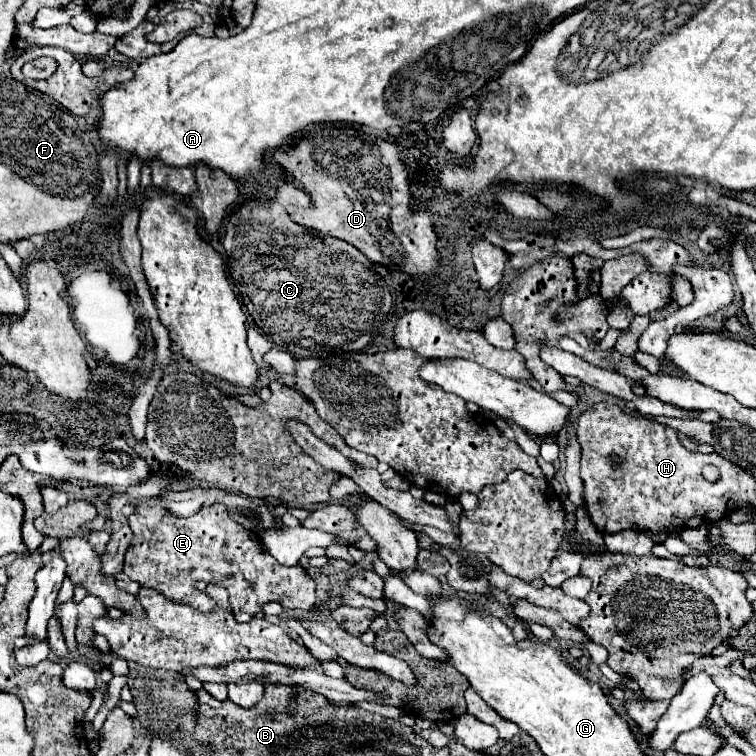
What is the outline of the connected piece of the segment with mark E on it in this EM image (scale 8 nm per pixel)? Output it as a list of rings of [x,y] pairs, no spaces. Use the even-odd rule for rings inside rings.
[[[143,499],[135,507],[135,513],[129,517],[129,527],[133,531],[133,541],[125,553],[125,567],[123,567],[125,575],[143,587],[157,589],[159,593],[163,593],[167,599],[175,603],[189,603],[195,609],[205,611],[205,613],[213,611],[215,603],[195,589],[197,581],[207,581],[207,583],[215,583],[227,589],[229,603],[237,621],[249,621],[269,601],[281,603],[283,607],[289,607],[289,609],[303,609],[303,611],[311,611],[315,605],[315,581],[307,575],[305,567],[301,565],[285,567],[277,563],[275,557],[267,555],[261,549],[259,539],[251,531],[247,531],[243,525],[235,523],[227,515],[227,507],[223,507],[223,503],[201,507],[191,517],[177,517],[177,515],[171,515],[165,507],[159,507],[155,499]]]

